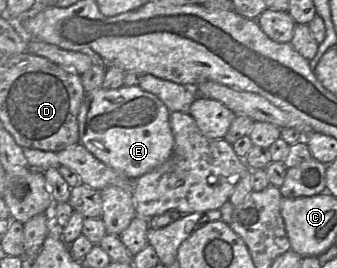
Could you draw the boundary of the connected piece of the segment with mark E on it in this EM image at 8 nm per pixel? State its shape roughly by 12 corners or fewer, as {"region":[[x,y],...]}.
{"region":[[136,86],[86,92],[80,143],[135,180],[162,165],[170,111]]}

